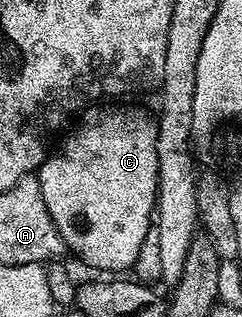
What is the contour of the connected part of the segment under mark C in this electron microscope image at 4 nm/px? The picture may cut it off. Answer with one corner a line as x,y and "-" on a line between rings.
113,105
110,111
101,111
94,119
89,119
61,148
54,150
49,158
37,168
35,174
39,181
39,189
43,189
43,201
47,205
47,213
51,213
51,221
55,221
57,231
63,237
66,248
74,251
83,262
97,271
113,271
109,273
125,273
125,270
136,261
145,247
145,238
150,238
151,228
155,223
157,205
157,174
159,173
159,157
157,156
157,120
151,114
140,111
129,105

